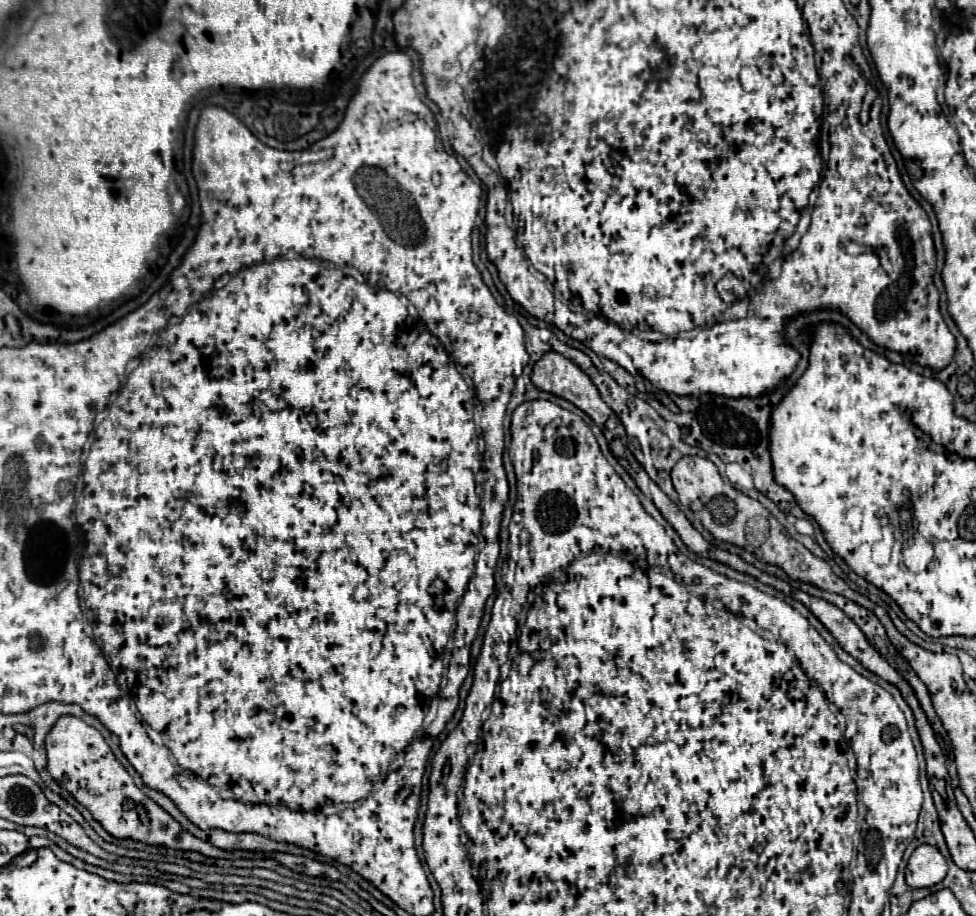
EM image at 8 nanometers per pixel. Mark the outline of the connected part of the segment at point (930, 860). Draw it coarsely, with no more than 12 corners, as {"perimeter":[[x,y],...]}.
{"perimeter":[[918,845],[906,867],[906,883],[932,887],[948,865],[938,847]]}

